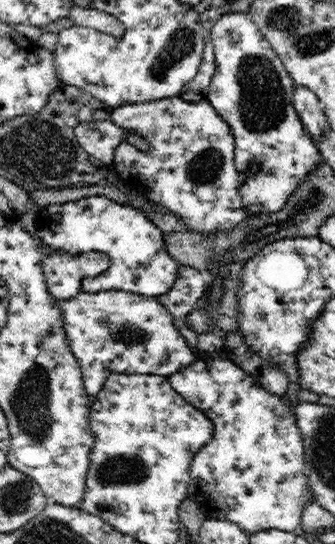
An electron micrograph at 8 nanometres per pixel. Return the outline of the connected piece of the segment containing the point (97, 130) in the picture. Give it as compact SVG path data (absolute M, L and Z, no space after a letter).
M111 120L85 121L74 128L78 143L91 156L102 160L107 166L111 165L116 148L128 142L128 131L113 124Z

